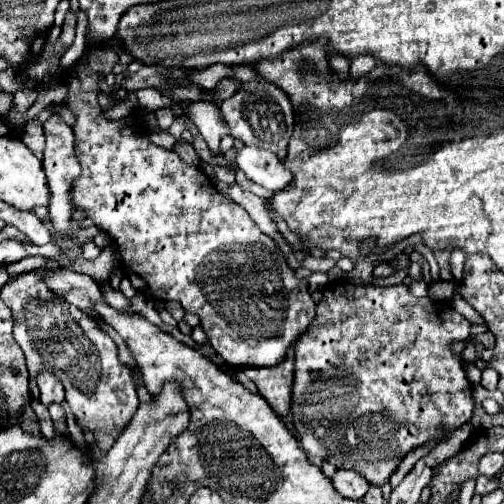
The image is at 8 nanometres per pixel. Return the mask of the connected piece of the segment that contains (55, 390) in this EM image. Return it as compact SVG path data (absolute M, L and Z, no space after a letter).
M41 371L37 375L37 383L41 389L41 403L43 405L51 405L51 403L61 403L65 399L65 389L59 383L59 379L55 379L55 375L51 375L49 371Z

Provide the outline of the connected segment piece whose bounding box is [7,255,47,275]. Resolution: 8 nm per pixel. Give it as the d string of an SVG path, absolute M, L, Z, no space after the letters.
M29 257L29 259L21 259L19 263L13 263L13 265L7 265L7 273L9 275L19 275L19 273L27 273L27 271L35 271L35 269L41 269L43 265L47 263L45 257Z

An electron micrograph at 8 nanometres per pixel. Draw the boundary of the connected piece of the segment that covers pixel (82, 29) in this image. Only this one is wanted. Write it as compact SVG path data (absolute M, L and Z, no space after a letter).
M83 10L77 14L76 34L73 44L65 52L60 61L60 68L69 68L73 63L79 61L86 49L87 15Z

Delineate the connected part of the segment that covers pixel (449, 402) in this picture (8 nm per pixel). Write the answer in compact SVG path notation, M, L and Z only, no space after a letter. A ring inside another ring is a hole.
M337 283L329 285L323 289L323 299L317 303L315 309L315 319L307 327L307 331L297 339L295 343L295 379L293 379L293 403L291 403L291 415L293 415L293 427L299 433L301 447L307 451L307 455L321 457L323 461L329 461L337 469L353 469L359 475L363 475L369 485L383 487L391 475L397 471L399 463L415 449L427 445L431 439L445 439L449 437L455 429L461 425L469 423L473 409L475 409L475 399L473 399L473 389L471 383L459 363L459 355L455 355L449 345L451 341L463 341L469 337L469 327L471 323L457 313L449 305L441 305L431 301L429 297L417 299L411 295L407 285L393 285L393 287L377 287L377 285L353 285L353 283ZM371 437L381 437L381 457L375 457L377 453L377 443Z

